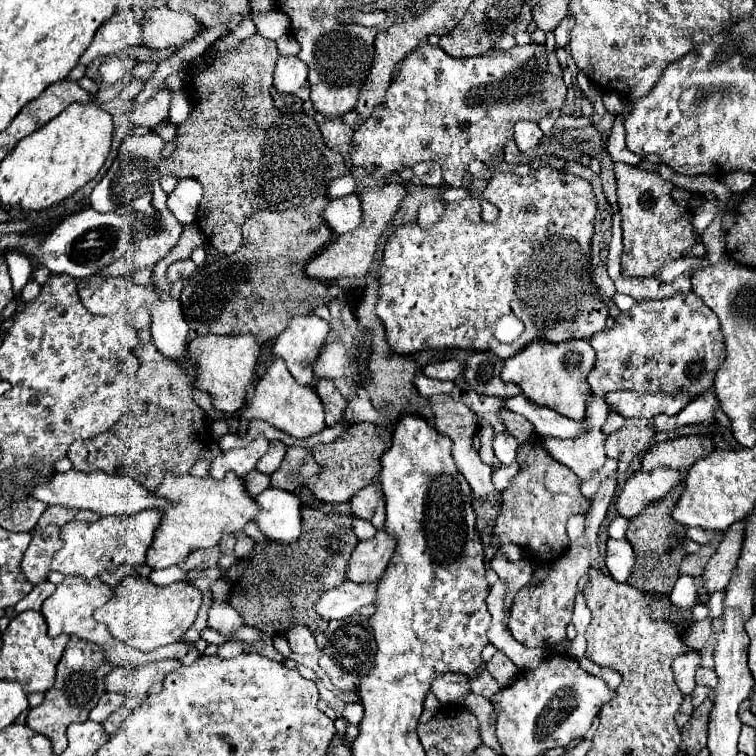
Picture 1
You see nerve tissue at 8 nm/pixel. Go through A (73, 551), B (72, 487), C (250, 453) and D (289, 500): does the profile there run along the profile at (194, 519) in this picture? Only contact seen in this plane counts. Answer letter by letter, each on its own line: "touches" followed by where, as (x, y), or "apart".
A: touches (154, 535)
B: touches (162, 498)
C: touches (226, 475)
D: touches (260, 508)

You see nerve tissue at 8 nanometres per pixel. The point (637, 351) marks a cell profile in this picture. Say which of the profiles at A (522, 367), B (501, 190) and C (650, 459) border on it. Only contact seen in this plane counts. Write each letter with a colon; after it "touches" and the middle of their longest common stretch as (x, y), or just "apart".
A: touches (592, 367)
B: touches (596, 333)
C: apart

